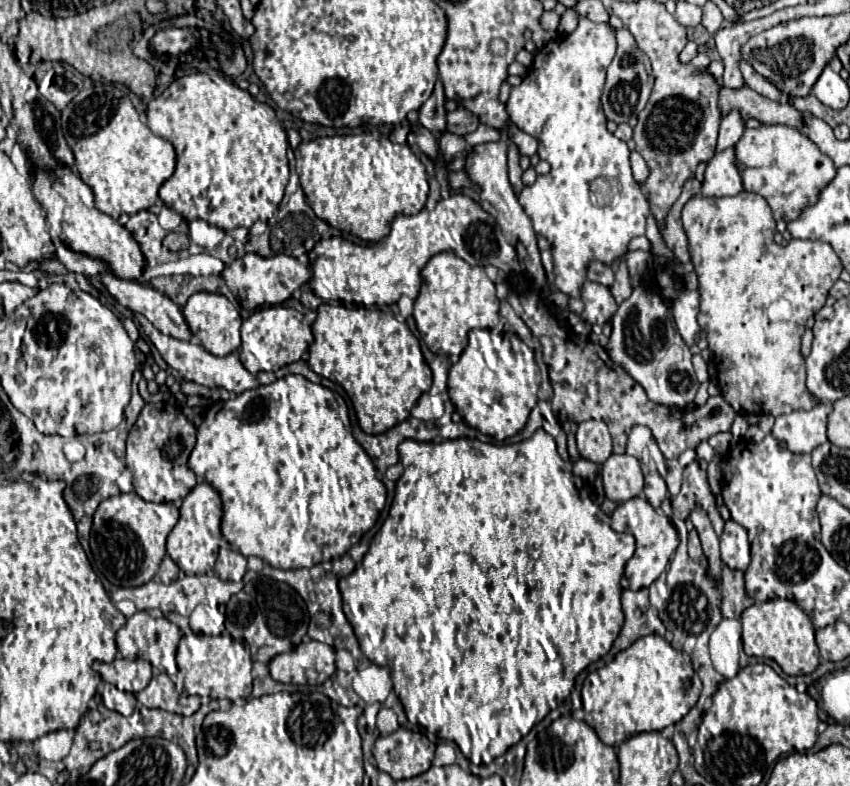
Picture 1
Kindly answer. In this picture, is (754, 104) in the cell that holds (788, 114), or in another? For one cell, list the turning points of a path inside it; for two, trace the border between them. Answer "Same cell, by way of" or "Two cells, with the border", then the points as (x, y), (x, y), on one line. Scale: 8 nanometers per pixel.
Same cell, by way of (771, 110)

